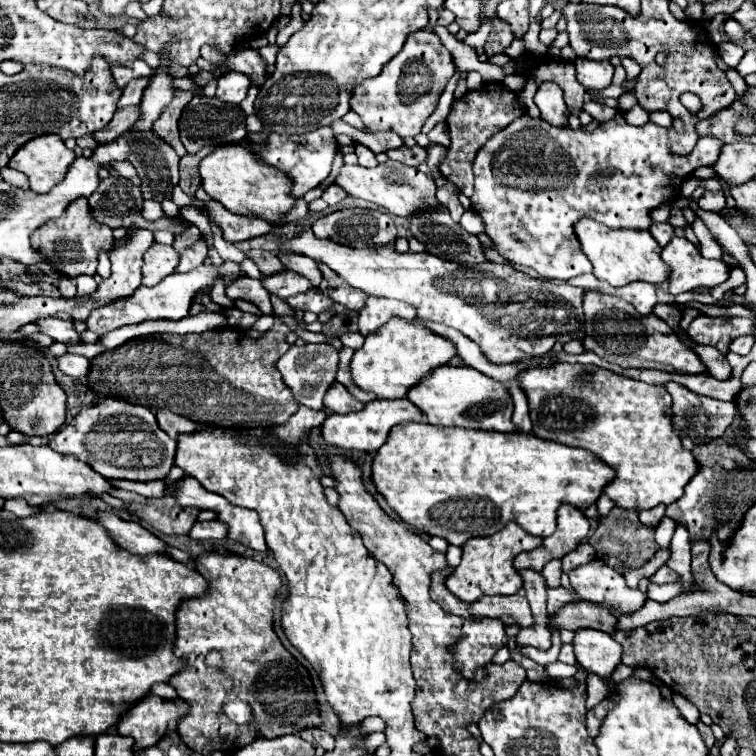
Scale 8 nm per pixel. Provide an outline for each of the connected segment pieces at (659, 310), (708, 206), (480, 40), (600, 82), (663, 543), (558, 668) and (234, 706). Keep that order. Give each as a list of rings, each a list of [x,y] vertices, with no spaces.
[[[656,304],[656,310],[652,310],[652,314],[658,316],[660,320],[666,320],[668,324],[672,324],[672,320],[674,320],[674,322],[676,322],[674,328],[676,328],[678,322],[680,322],[680,310],[674,308],[674,306],[670,306],[670,304]]]
[[[704,192],[702,198],[698,200],[698,206],[702,210],[712,210],[712,212],[718,212],[718,210],[726,208],[724,192]]]
[[[486,19],[483,24],[481,24],[479,30],[474,34],[468,35],[464,39],[463,43],[472,46],[475,49],[482,49],[492,28],[493,26],[491,19]]]
[[[576,58],[574,60],[576,66],[576,76],[578,82],[588,90],[588,88],[606,88],[612,82],[612,74],[614,74],[614,66],[608,60],[596,62],[596,60],[588,60],[588,58]]]
[[[664,516],[660,520],[660,524],[656,526],[656,542],[660,544],[660,548],[668,548],[670,546],[672,534],[674,534],[674,522]]]
[[[554,662],[554,664],[546,666],[546,672],[548,672],[548,678],[574,678],[578,672],[578,666]]]
[[[230,700],[228,704],[224,704],[224,712],[236,724],[250,722],[250,706],[242,700]]]

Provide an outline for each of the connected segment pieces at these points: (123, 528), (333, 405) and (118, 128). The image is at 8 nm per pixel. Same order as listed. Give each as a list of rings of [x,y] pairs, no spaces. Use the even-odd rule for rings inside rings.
[[[98,512],[98,522],[108,530],[112,540],[130,554],[166,554],[166,542],[138,522],[122,520],[112,512]]]
[[[334,382],[328,390],[328,394],[324,396],[324,406],[330,410],[330,412],[336,412],[336,414],[348,414],[348,412],[356,412],[356,410],[362,410],[362,402],[358,402],[356,398],[350,396],[350,392]]]
[[[138,106],[118,110],[118,112],[114,114],[112,122],[110,122],[102,132],[96,132],[96,134],[94,134],[94,140],[96,140],[98,144],[116,140],[118,136],[122,136],[122,134],[126,134],[126,132],[130,130],[130,126],[136,122],[136,118],[138,118]]]

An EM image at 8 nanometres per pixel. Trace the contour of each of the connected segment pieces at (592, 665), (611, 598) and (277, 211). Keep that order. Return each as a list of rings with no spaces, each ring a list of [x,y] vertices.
[[[590,628],[578,630],[572,644],[578,664],[600,678],[608,678],[612,670],[620,664],[620,644],[608,632],[598,632]]]
[[[598,558],[570,570],[568,576],[572,588],[582,596],[582,600],[606,604],[624,614],[638,610],[646,600],[638,588],[630,590],[624,582],[624,576]]]
[[[224,144],[218,146],[214,154],[206,156],[200,162],[202,188],[212,200],[218,200],[234,214],[258,217],[276,224],[282,220],[288,210],[294,206],[292,198],[292,180],[274,166],[262,164],[258,158],[250,154],[250,150],[242,144]]]

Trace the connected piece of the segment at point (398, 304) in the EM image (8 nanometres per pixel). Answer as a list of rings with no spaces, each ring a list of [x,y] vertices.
[[[368,296],[364,308],[358,312],[358,330],[360,330],[360,334],[366,336],[366,334],[378,330],[392,316],[412,320],[412,318],[416,318],[416,310],[402,301]]]

